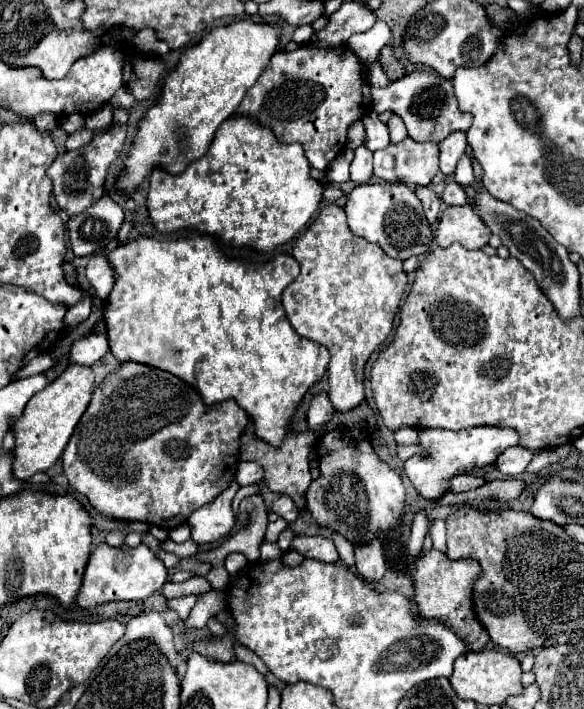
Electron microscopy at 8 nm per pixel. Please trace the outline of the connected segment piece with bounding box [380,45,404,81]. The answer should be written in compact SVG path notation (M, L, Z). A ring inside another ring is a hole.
M386 45L380 53L382 53L382 61L384 61L384 65L386 65L386 73L388 73L388 77L390 77L392 81L400 79L400 77L404 75L404 67L394 59L394 55L392 55L392 47Z

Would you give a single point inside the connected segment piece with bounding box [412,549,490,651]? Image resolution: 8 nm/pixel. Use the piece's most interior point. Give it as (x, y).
(442, 588)

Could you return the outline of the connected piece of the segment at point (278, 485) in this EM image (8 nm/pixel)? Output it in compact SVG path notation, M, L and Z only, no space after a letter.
M252 425L246 427L244 437L240 439L240 459L246 461L256 461L262 469L264 469L264 483L268 485L270 491L276 491L280 495L288 495L292 497L292 501L296 505L300 505L300 509L306 509L306 499L304 493L308 489L308 485L312 483L312 475L310 475L310 465L308 465L308 453L316 443L316 437L312 431L306 433L288 433L282 447L272 447L260 439L256 439L252 435Z

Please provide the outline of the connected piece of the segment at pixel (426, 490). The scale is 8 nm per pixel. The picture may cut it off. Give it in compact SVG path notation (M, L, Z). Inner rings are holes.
M472 427L472 429L460 429L460 431L446 431L446 429L420 429L420 445L426 447L428 457L414 455L404 461L404 471L408 479L414 483L414 487L420 491L420 495L430 502L432 499L440 499L448 489L448 479L472 469L476 463L480 467L486 467L496 461L496 457L510 445L518 445L520 435L516 429L504 429L504 427Z

